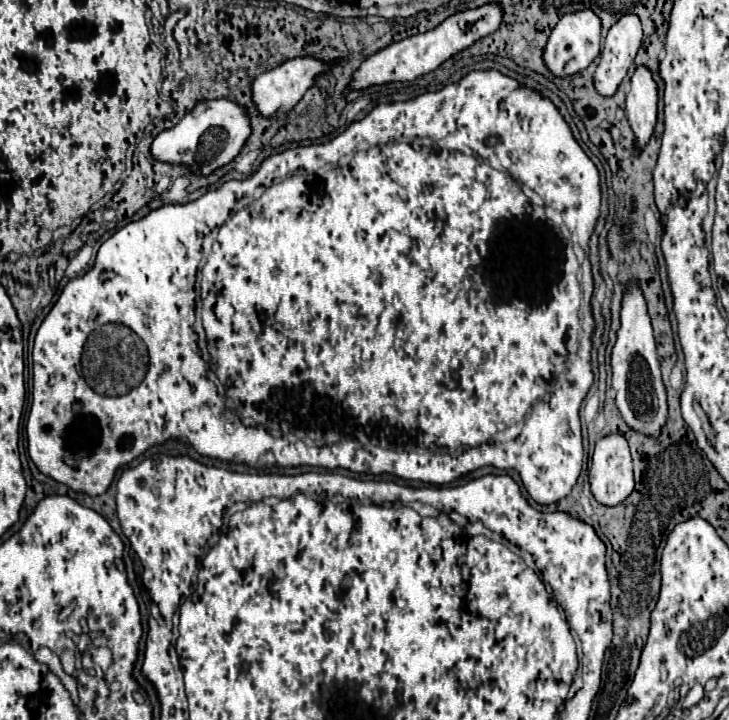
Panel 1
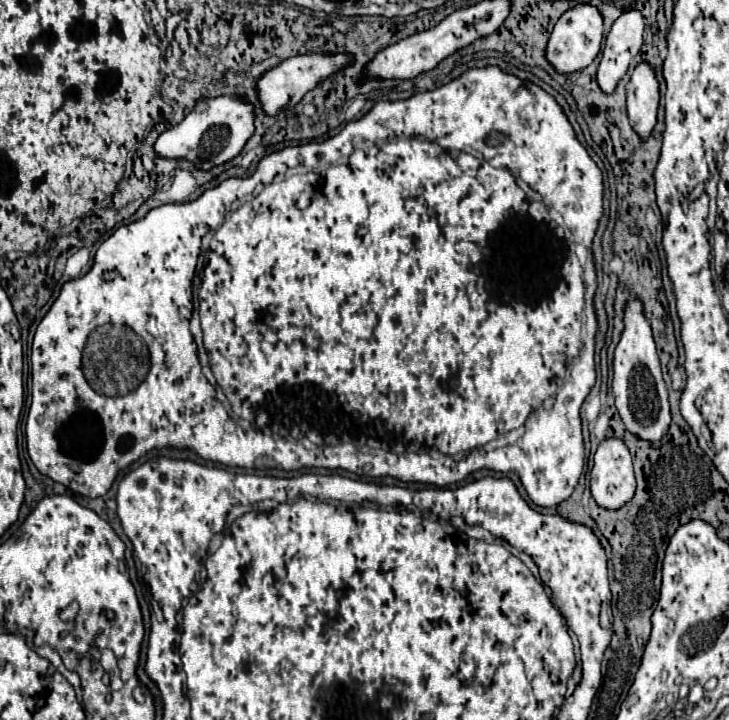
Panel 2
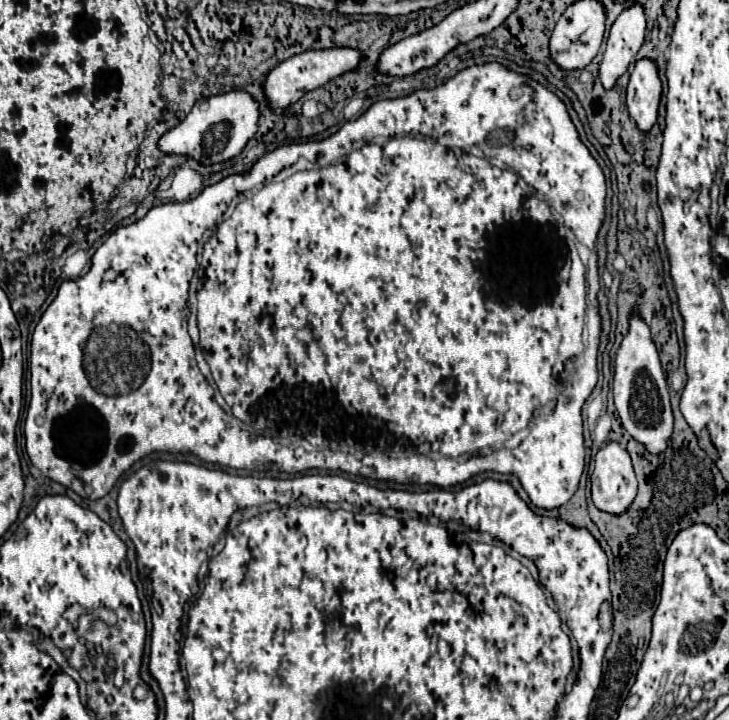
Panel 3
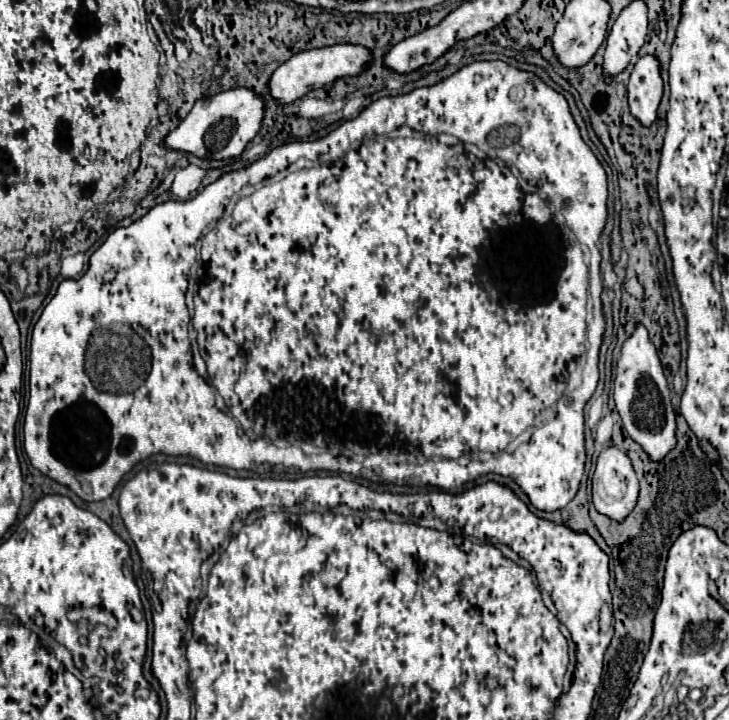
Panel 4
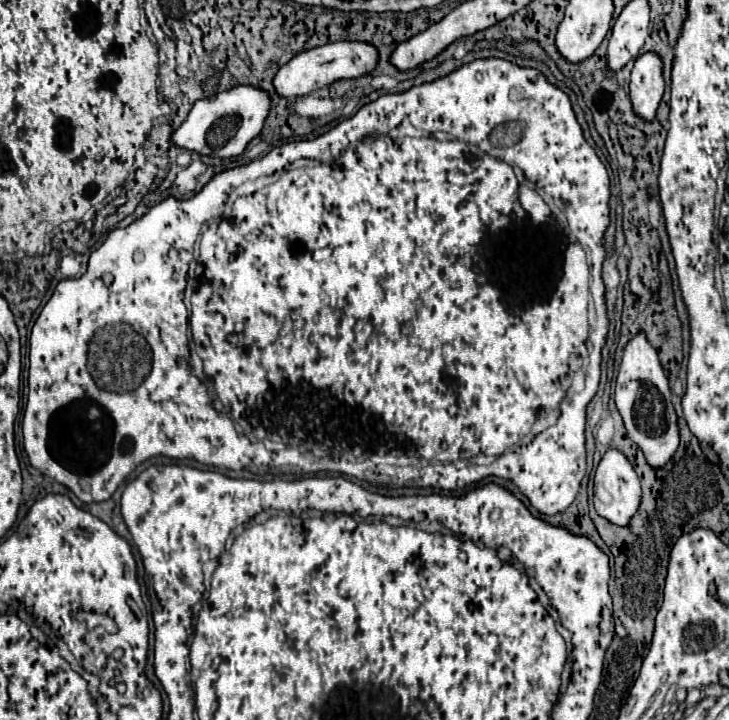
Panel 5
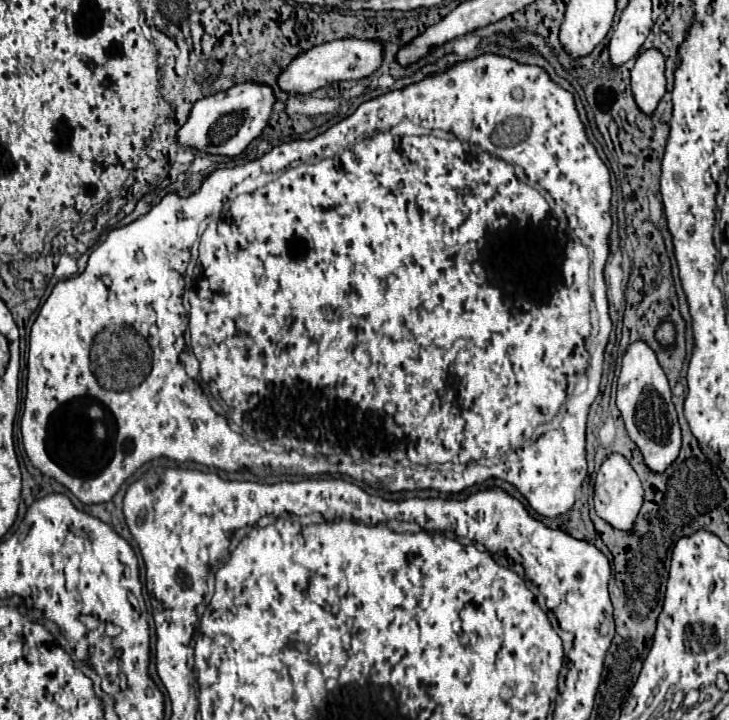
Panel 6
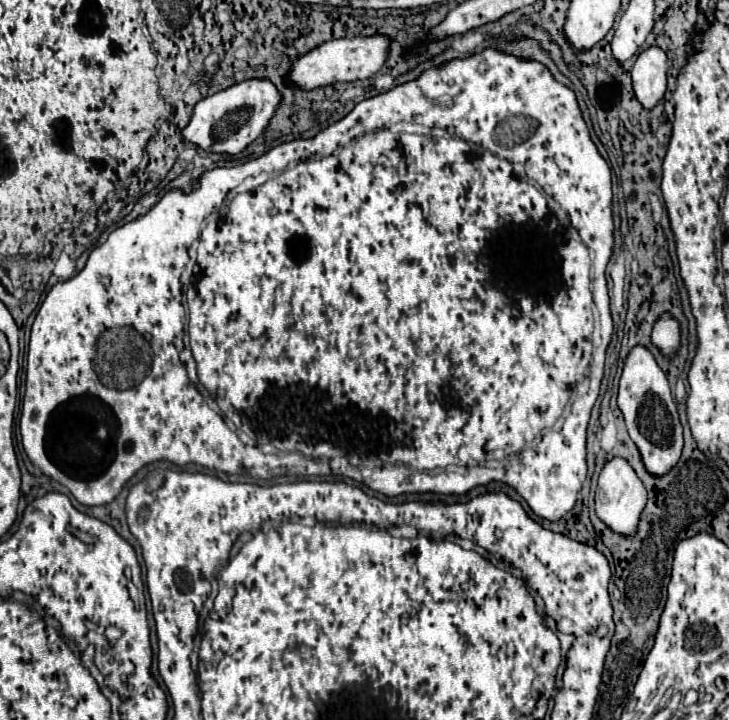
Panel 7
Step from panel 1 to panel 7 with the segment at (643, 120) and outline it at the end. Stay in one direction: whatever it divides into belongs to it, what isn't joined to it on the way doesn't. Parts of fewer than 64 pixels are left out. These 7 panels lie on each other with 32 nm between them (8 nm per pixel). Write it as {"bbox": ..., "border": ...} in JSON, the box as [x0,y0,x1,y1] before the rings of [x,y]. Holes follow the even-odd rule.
{"bbox":[632,46,666,110],"border":[[[652,46],[640,52],[632,68],[632,88],[642,108],[652,110],[666,92],[666,54]]]}

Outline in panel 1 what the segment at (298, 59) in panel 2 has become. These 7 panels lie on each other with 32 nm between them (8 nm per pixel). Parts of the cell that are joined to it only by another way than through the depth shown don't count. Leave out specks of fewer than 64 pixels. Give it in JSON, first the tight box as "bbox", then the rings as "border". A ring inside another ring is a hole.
{"bbox":[252,58,320,118],"border":[[[294,58],[294,60],[288,60],[288,62],[280,64],[274,70],[258,74],[252,82],[252,100],[254,100],[260,116],[278,118],[278,116],[290,112],[300,102],[304,92],[312,86],[312,80],[314,80],[316,72],[320,72],[320,60]]]}

